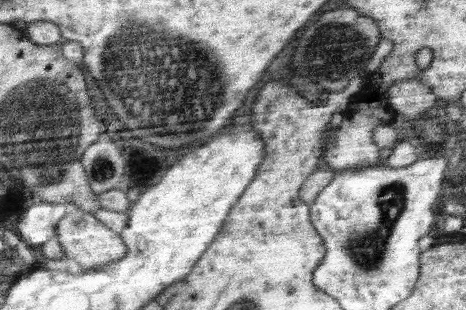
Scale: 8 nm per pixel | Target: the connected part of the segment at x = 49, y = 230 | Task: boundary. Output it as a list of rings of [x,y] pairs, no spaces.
[[[48,203],[32,206],[25,212],[19,224],[18,234],[22,240],[39,250],[40,247],[58,237],[58,226],[71,212],[66,203]]]

